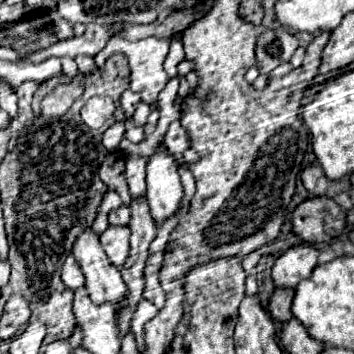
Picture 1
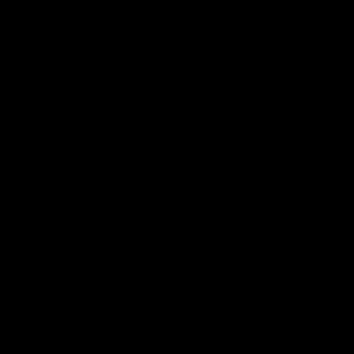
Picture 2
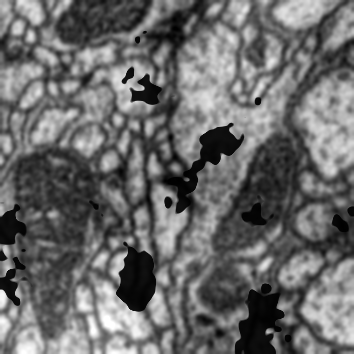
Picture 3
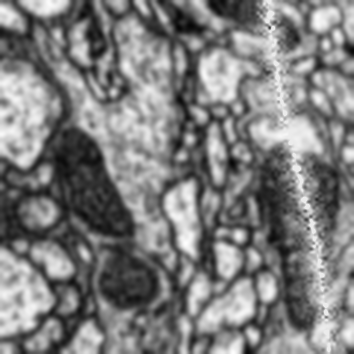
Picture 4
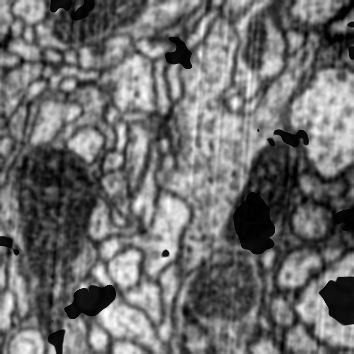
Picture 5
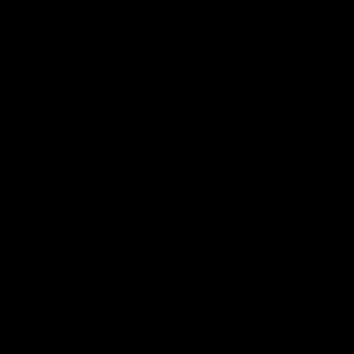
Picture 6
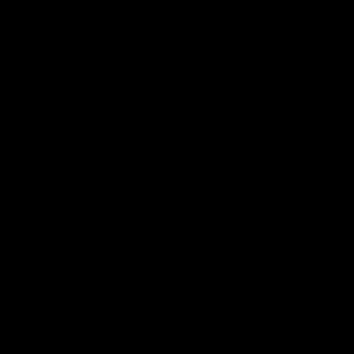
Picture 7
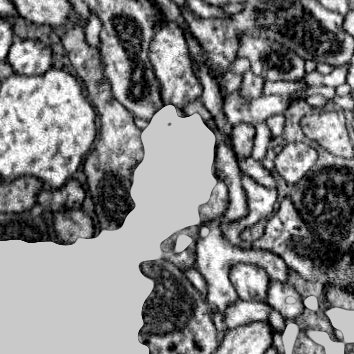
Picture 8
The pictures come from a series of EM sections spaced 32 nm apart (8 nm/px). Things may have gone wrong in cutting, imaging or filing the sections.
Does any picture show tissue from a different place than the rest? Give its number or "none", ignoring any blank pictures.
none

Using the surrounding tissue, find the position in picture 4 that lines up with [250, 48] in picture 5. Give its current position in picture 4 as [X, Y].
[102, 39]

